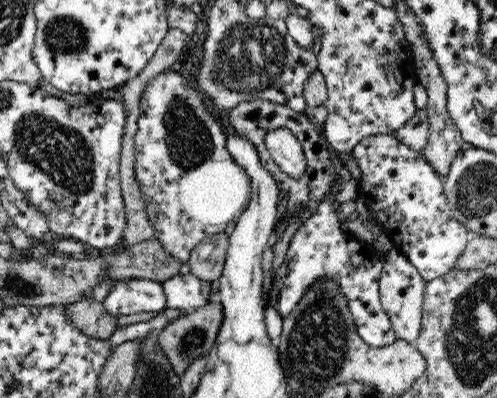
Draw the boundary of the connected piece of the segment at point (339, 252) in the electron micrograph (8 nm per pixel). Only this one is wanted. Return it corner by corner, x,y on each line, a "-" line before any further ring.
338,173
331,178
331,185
325,197
290,240
281,269
274,272
274,282
268,294
268,301
282,317
288,314
300,300
304,291
320,277
334,277
348,299
348,309
354,317
360,337
370,346
382,348
393,345
398,340
392,328
390,317
381,305
379,280
383,274
385,255
376,247
366,244
358,237
341,233
341,222
336,212
334,196
342,190
344,180

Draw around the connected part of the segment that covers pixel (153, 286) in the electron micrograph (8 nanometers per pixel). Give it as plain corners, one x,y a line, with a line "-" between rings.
150,280
116,281
102,304
108,312
118,316
136,312
163,313
167,308
164,285

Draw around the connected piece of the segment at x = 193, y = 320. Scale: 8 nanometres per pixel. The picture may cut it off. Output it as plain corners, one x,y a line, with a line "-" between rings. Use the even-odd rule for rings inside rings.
213,300
205,307
191,312
180,312
180,315
174,317
157,337
158,346
166,355
166,359
172,365
173,371
178,378
188,370
190,362
206,356
214,341
217,339
220,323
222,322
223,310
218,300

